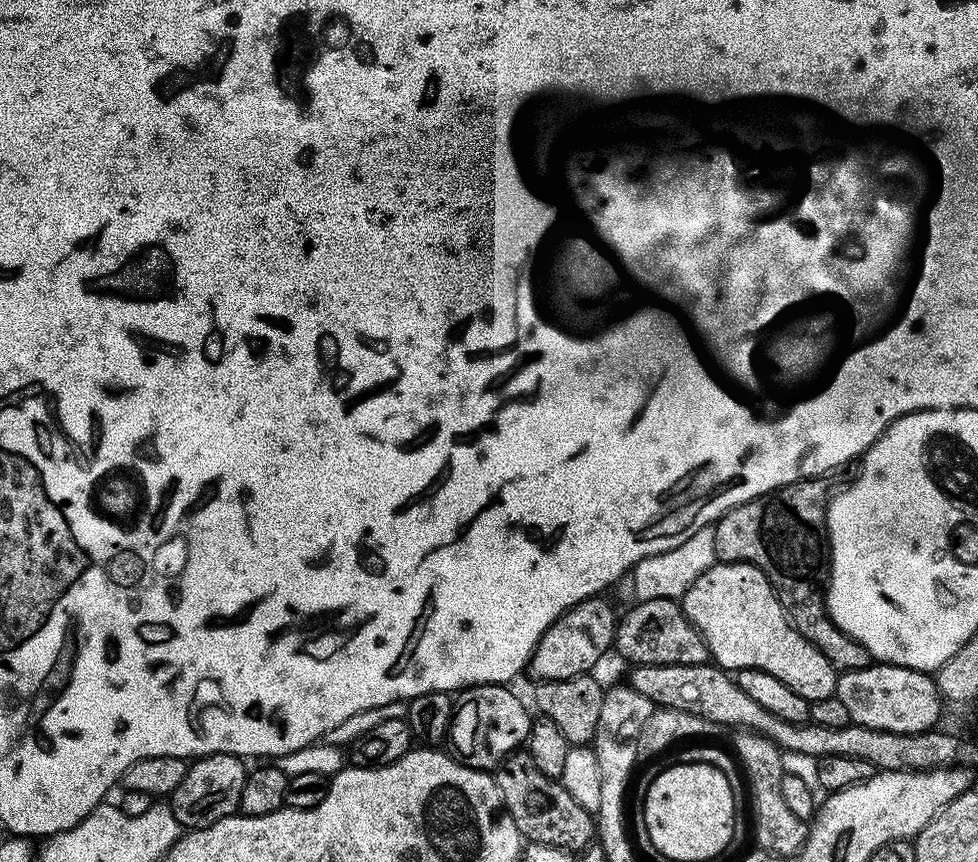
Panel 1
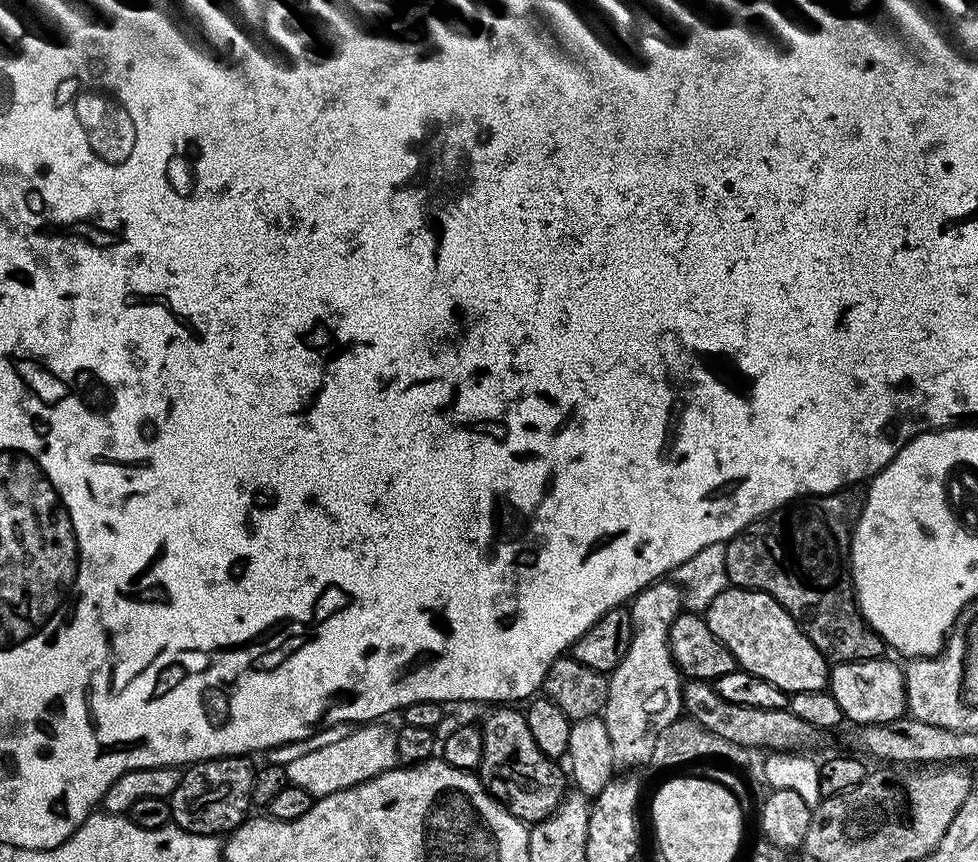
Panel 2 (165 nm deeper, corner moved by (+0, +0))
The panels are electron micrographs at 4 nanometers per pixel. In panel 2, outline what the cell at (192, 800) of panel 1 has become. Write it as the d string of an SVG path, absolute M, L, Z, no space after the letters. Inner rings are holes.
M220 756L216 760L199 760L181 771L178 790L170 797L171 823L199 836L223 837L249 819L253 811L252 778L254 768L242 756Z

